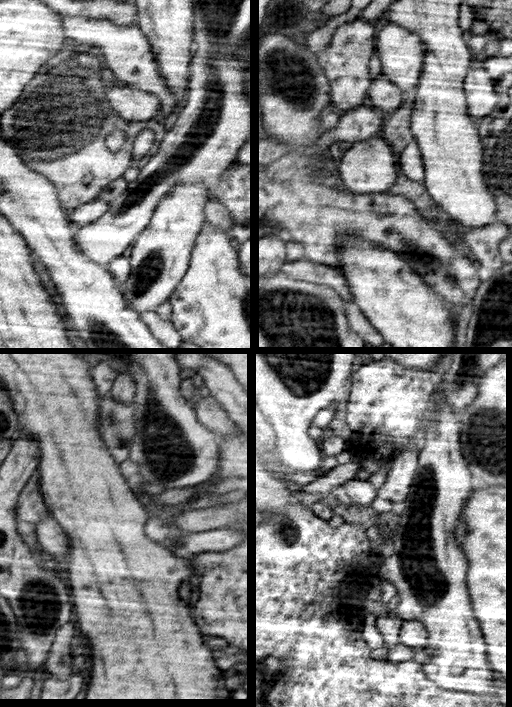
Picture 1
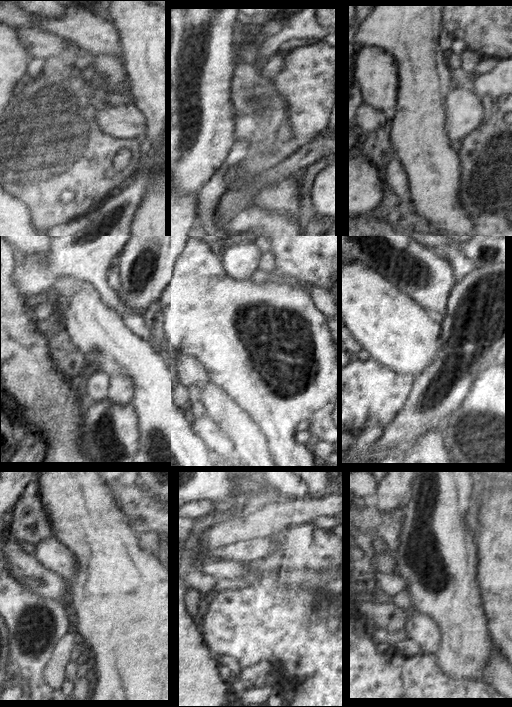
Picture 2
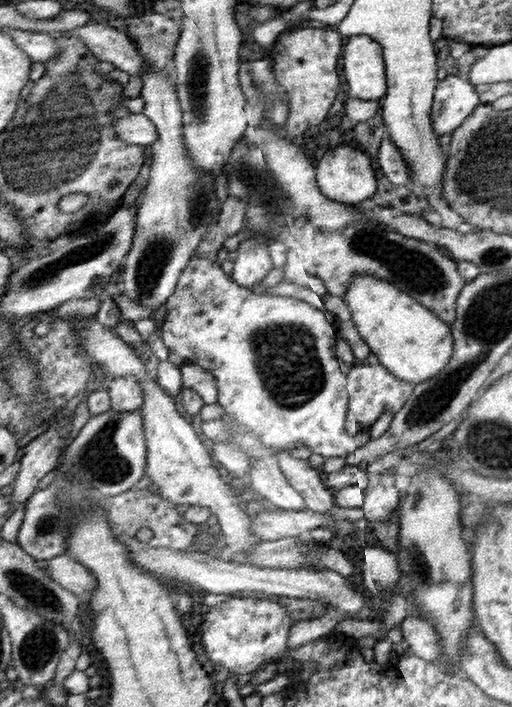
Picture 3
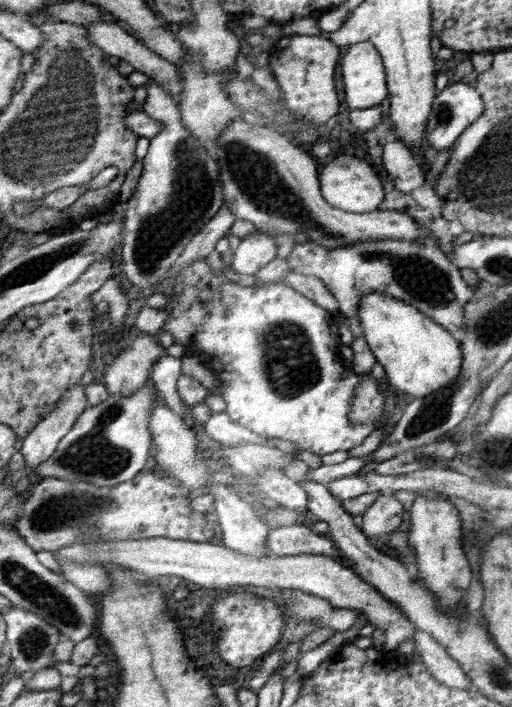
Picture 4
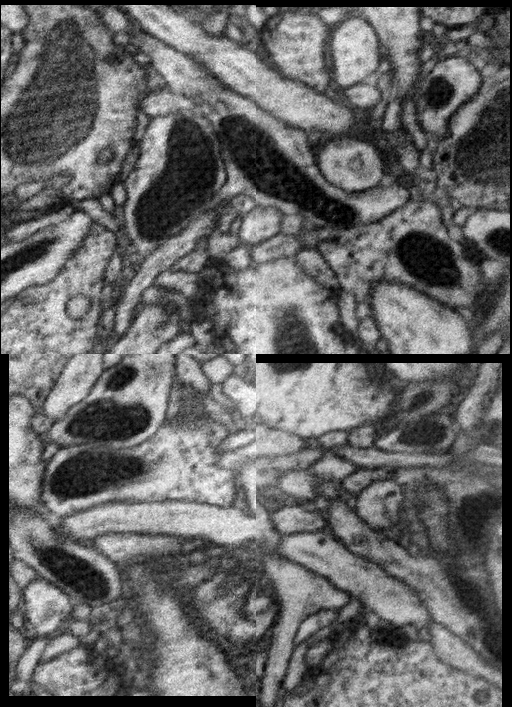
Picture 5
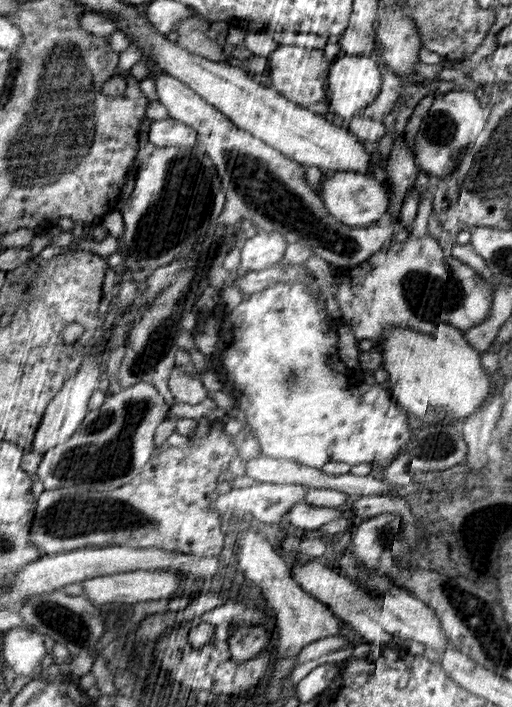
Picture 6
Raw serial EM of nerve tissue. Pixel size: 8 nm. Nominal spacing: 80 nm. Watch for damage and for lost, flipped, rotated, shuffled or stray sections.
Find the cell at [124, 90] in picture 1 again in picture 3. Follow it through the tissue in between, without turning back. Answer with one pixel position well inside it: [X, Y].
[135, 128]

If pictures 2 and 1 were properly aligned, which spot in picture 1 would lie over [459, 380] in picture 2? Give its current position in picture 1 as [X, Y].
[475, 385]

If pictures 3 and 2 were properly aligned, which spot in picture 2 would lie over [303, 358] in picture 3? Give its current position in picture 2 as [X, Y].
[296, 345]

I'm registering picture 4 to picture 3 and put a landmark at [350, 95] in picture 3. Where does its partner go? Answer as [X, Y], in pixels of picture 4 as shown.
[352, 102]

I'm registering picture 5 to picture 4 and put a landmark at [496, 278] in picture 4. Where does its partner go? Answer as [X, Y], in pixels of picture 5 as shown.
[495, 251]

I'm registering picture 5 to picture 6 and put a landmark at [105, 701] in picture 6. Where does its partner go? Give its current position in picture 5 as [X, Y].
[128, 657]

